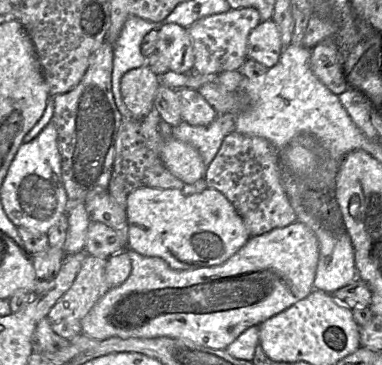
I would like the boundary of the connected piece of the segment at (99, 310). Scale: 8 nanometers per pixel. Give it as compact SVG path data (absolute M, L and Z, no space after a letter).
M298 221L283 228L251 236L235 254L216 266L177 270L161 258L126 251L132 265L129 277L122 284L110 287L92 307L82 320L82 333L93 339L168 336L191 340L213 349L225 349L247 328L260 325L305 298L314 289L313 282L319 258L315 233Z

